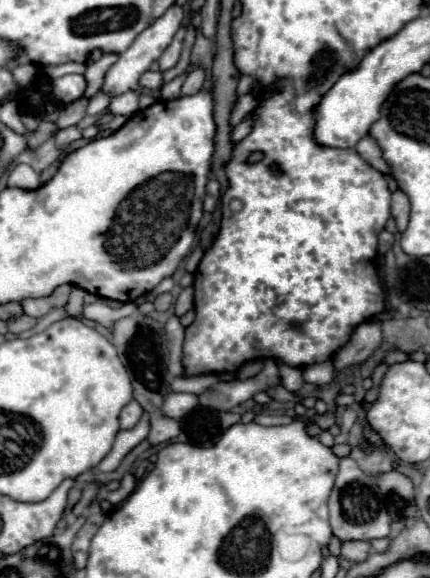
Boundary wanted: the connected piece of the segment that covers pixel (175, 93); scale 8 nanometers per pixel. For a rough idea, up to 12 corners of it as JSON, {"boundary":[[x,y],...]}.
{"boundary":[[186,75],[172,79],[160,89],[162,101],[178,99]]}

